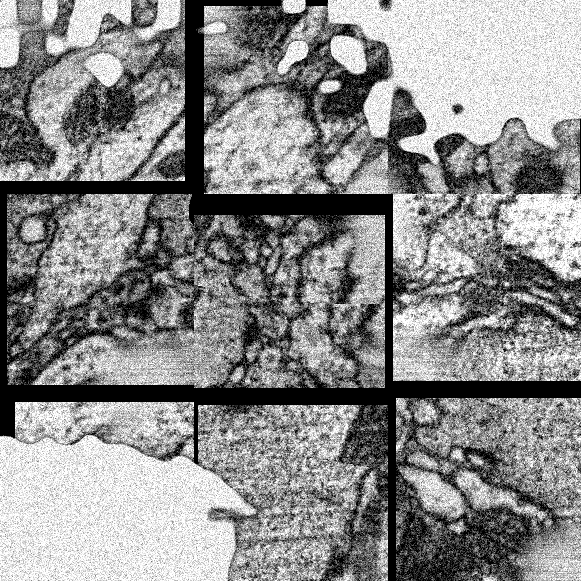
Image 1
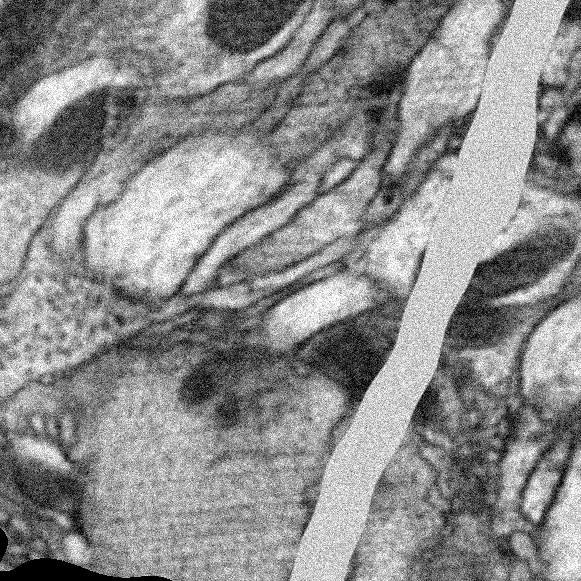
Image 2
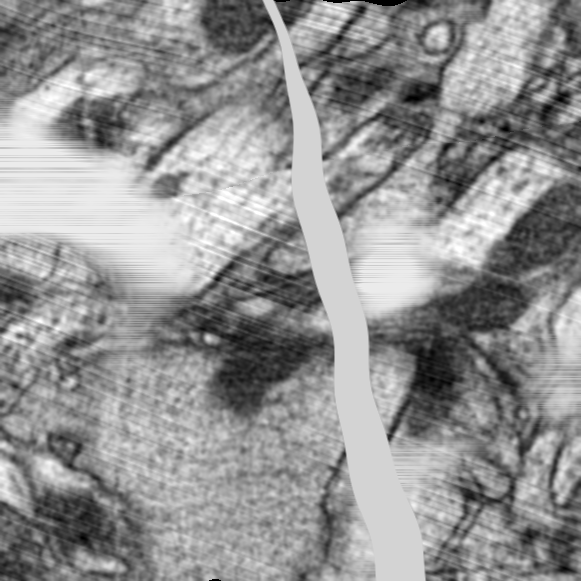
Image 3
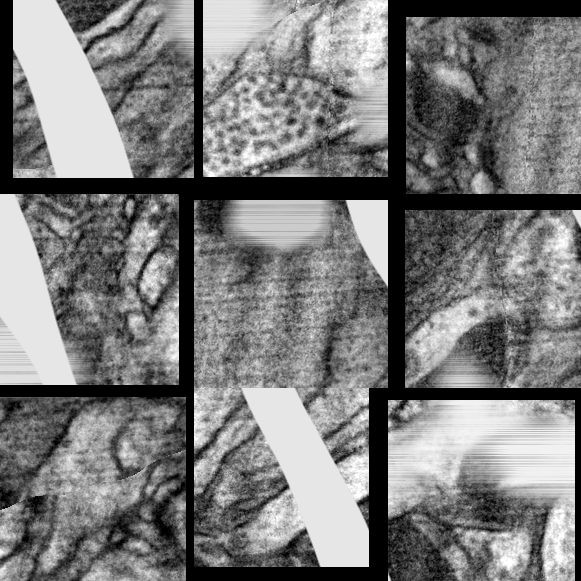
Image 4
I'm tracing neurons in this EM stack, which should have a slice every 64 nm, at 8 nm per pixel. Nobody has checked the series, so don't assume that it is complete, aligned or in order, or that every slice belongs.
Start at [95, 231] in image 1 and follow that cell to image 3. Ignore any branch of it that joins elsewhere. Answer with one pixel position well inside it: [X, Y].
[500, 48]

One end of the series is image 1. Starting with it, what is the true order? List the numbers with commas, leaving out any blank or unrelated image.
1, 3, 2, 4

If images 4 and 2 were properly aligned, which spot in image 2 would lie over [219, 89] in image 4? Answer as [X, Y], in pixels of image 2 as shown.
[9, 289]

